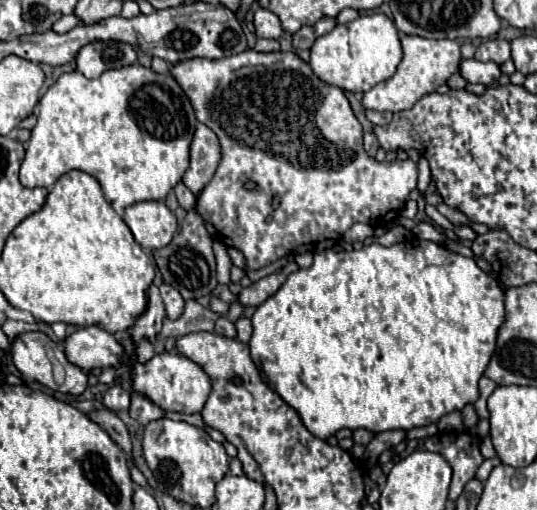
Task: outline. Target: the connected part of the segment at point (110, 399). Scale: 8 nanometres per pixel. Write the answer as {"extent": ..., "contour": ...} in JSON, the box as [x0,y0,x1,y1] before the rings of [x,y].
{"extent":[103,385,129,411],"contour":[[[113,385],[109,387],[109,391],[103,395],[103,403],[107,409],[111,411],[119,411],[119,409],[127,409],[129,407],[129,393],[121,387],[121,385]]]}

